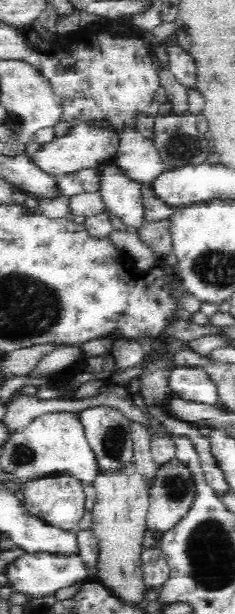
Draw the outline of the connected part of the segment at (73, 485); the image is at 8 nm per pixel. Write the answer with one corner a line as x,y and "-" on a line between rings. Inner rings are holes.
52,473
42,478
25,479
24,508
25,510
49,523
51,526
64,530
78,531
79,522
86,511
85,484
75,476
68,473

